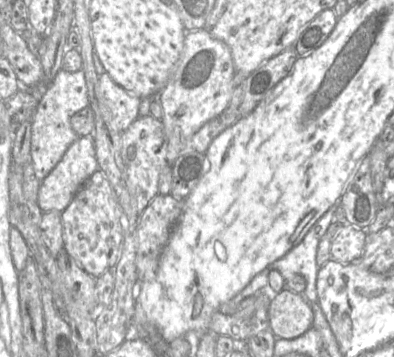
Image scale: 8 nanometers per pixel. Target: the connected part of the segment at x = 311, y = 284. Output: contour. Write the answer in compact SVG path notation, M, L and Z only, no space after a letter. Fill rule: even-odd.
M336 203L334 206L330 207L327 210L327 212L325 212L323 216L311 227L311 229L305 235L303 240L296 247L294 247L284 257L274 262L262 273L257 275L241 293L239 293L229 302L222 305L219 310L226 315L233 315L239 308L240 304L249 297L251 297L259 286L261 287L269 286L270 279L274 274L280 274L280 276L282 276L282 286L283 286L283 282L286 281L285 279L283 279L283 277L302 276L306 280L306 289L302 296L312 306L318 304L317 277L320 267L317 264L317 250L322 238L327 233L333 221L338 205L339 203Z

